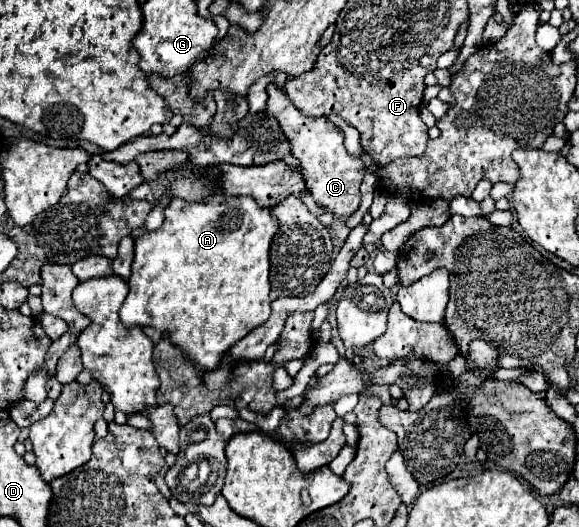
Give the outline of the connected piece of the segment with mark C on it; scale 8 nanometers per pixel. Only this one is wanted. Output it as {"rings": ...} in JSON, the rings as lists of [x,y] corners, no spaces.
{"rings":[[[268,85],[268,105],[266,115],[276,119],[286,141],[290,143],[290,153],[298,159],[298,171],[304,177],[306,189],[314,195],[314,201],[324,211],[348,219],[352,213],[358,211],[360,205],[360,183],[366,173],[364,163],[358,157],[352,157],[344,149],[344,133],[340,127],[336,127],[326,117],[306,117],[302,115],[290,99],[286,99],[286,93],[278,89],[276,85]]]}

